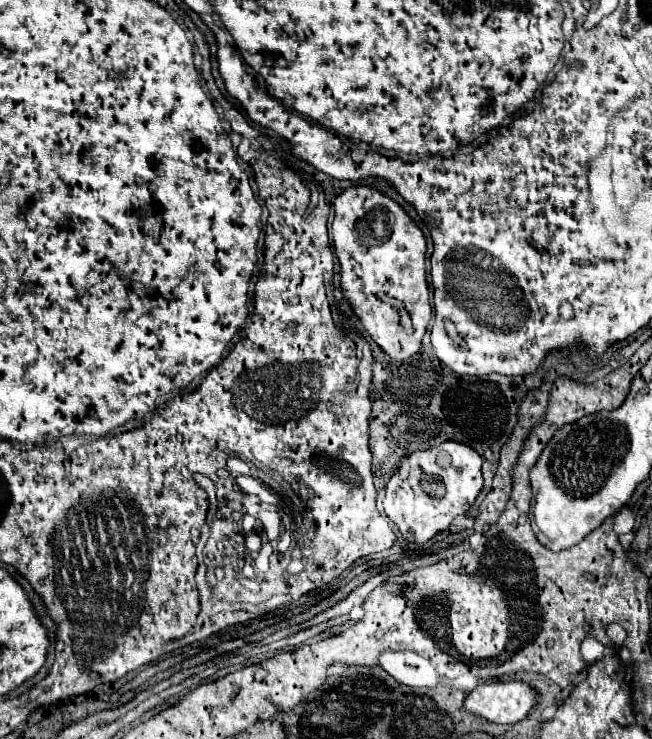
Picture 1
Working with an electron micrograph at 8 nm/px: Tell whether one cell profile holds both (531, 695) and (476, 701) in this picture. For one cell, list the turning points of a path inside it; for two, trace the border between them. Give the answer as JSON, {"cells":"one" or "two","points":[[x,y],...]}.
{"cells":"one","points":[[503,693]]}

